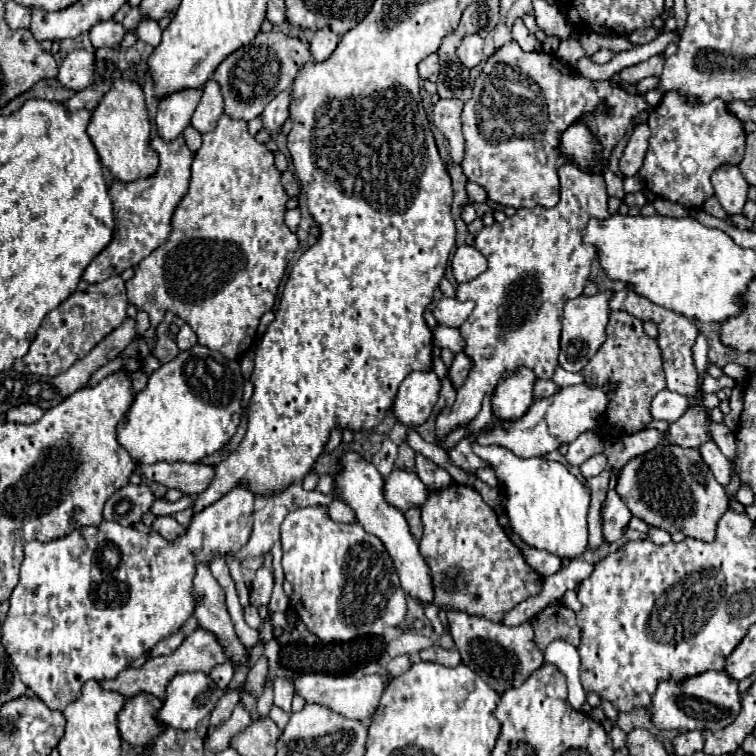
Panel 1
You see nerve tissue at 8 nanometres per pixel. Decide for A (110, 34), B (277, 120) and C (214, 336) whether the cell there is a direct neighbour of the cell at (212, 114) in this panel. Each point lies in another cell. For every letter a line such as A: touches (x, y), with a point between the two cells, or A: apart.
A: apart
B: apart
C: touches (215, 125)

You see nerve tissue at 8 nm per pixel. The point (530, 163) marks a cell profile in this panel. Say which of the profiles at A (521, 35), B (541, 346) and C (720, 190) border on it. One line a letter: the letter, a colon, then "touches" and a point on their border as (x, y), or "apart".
A: touches (521, 47)
B: touches (558, 190)
C: apart

